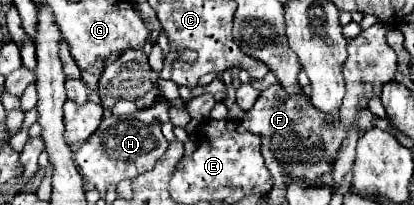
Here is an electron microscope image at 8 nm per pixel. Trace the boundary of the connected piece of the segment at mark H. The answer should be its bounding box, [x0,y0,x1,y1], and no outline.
[75,101,169,187]

